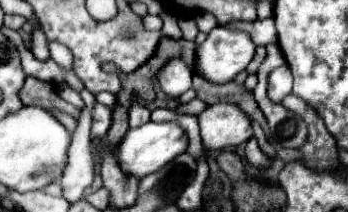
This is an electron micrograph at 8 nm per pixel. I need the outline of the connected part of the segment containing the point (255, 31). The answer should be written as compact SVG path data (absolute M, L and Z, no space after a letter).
M272 17L270 19L256 19L256 21L232 21L232 23L228 23L228 29L246 31L256 45L276 43L276 39L278 39Z

